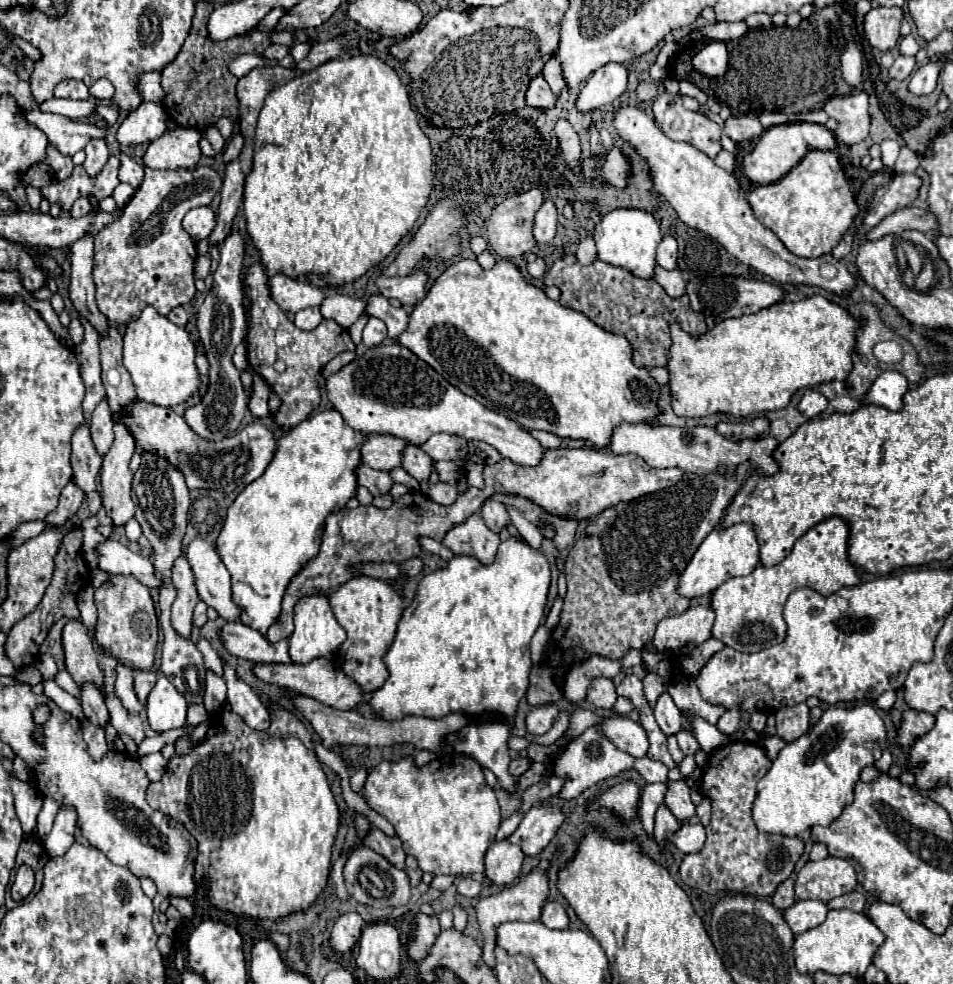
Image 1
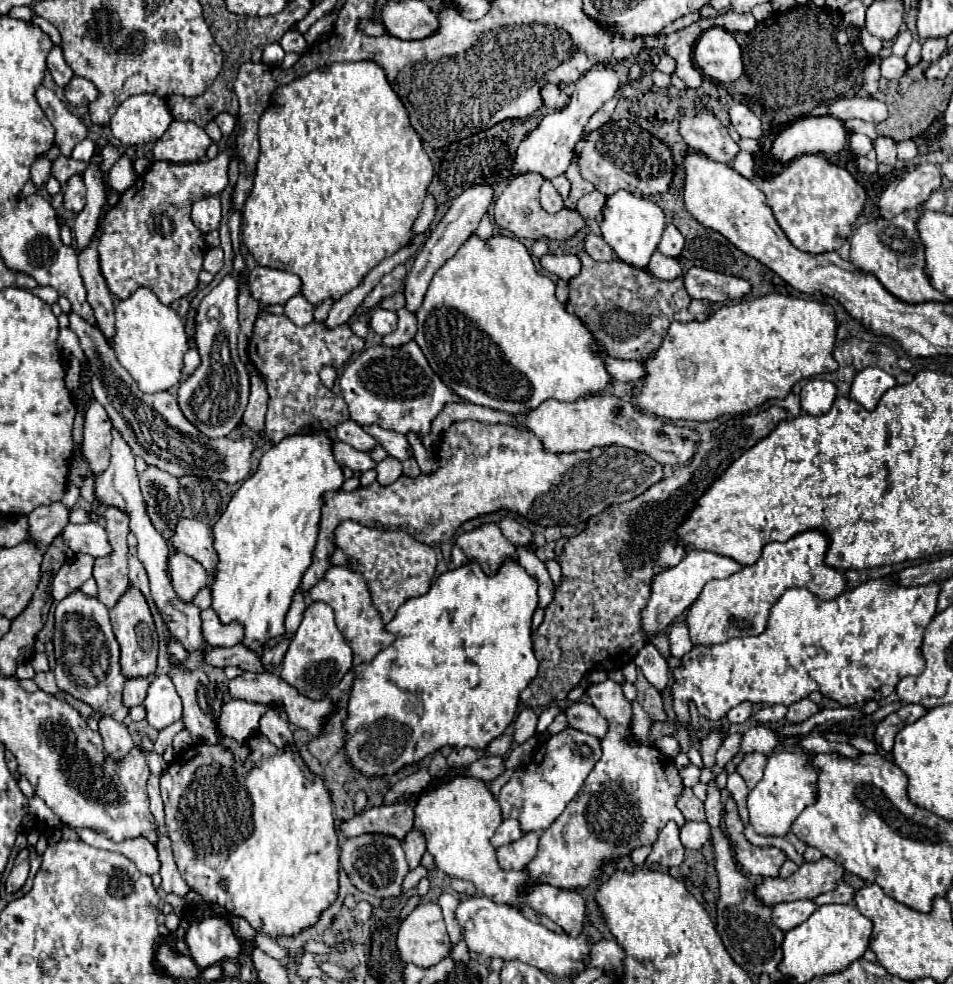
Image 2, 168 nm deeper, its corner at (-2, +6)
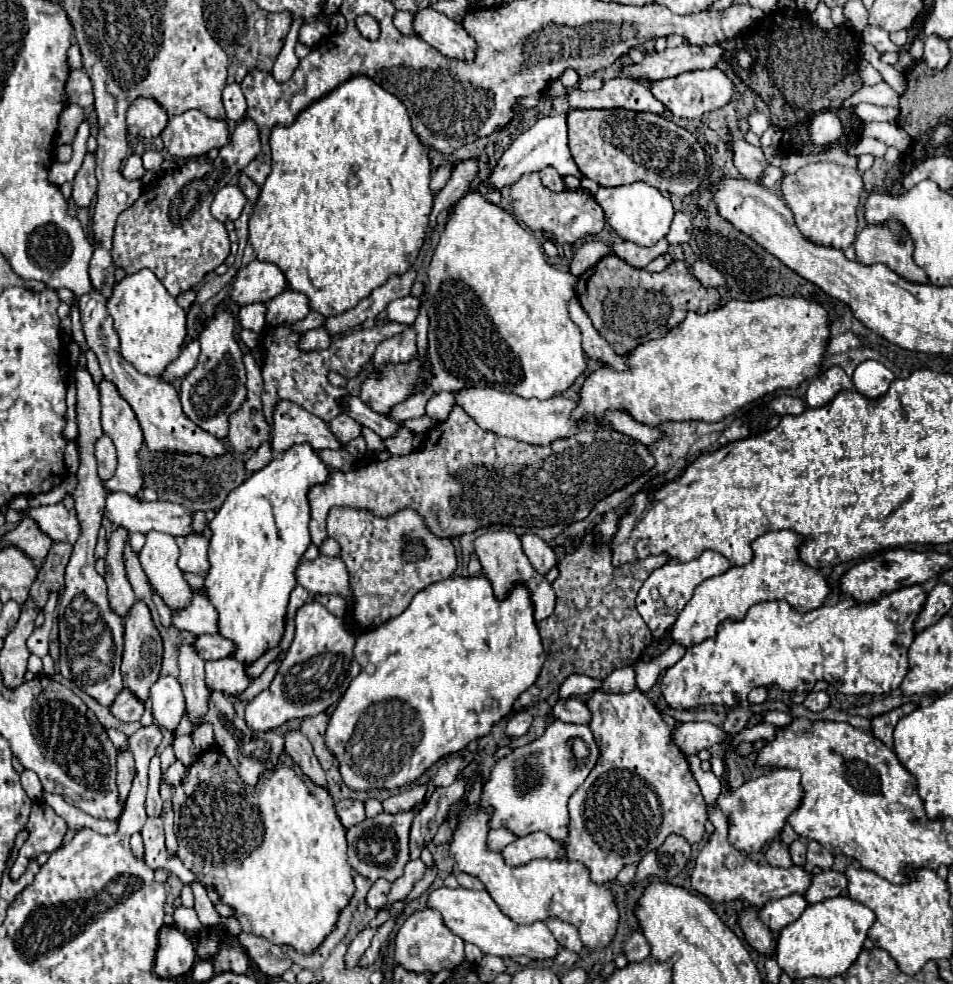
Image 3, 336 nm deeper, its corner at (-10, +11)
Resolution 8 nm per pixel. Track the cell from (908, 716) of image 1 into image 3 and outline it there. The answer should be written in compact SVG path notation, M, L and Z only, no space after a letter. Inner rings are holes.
M906 702L906 704L894 708L894 710L886 712L886 714L880 714L880 716L872 718L872 720L870 720L870 722L872 722L872 734L874 734L876 738L880 738L888 748L892 748L892 744L894 744L894 738L892 738L894 726L898 724L900 718L904 718L906 714L910 714L910 712L916 710L916 708L918 708L916 704Z

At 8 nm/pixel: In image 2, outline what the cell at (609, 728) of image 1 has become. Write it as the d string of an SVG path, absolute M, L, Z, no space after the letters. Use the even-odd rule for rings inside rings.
M574 703L566 709L566 715L568 715L568 723L570 727L574 729L580 729L584 733L590 733L598 739L604 739L606 737L606 731L608 731L608 723L606 719L602 719L602 715L594 709L594 705L590 703Z

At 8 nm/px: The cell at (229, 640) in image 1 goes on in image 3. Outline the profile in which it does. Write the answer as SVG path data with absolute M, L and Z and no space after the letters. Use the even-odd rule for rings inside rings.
M194 592L188 606L172 612L172 626L178 632L192 632L196 636L218 634L218 612L206 596Z

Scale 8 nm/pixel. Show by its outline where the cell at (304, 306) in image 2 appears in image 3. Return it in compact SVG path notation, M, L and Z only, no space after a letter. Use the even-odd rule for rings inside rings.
M286 288L284 292L280 292L272 300L268 300L268 304L266 304L266 328L280 326L284 322L288 322L288 324L298 322L298 320L306 318L308 312L310 312L308 298L300 292Z

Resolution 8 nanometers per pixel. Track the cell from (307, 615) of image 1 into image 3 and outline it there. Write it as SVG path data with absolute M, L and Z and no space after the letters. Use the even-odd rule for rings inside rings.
M306 602L296 612L296 634L280 662L272 684L246 704L246 724L250 730L276 730L288 720L310 718L334 708L352 678L360 672L354 660L354 636L346 624L318 602Z

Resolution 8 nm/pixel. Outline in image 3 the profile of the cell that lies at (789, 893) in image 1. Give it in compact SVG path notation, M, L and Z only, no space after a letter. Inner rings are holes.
M794 840L790 844L790 856L792 856L792 862L796 866L804 866L804 860L806 860L806 844L802 840Z

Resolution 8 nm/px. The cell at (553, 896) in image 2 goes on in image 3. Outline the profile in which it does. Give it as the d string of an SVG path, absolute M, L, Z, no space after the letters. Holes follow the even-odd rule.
M464 800L452 806L448 818L458 818L458 828L452 834L450 854L458 868L466 874L480 878L498 904L498 908L518 924L544 922L546 918L558 918L570 922L578 928L584 946L594 952L606 948L618 928L618 906L614 902L612 890L604 884L598 886L590 880L590 872L584 864L574 860L532 860L524 866L508 866L500 852L490 852L486 848L488 818L490 810L480 810L476 806L466 808Z

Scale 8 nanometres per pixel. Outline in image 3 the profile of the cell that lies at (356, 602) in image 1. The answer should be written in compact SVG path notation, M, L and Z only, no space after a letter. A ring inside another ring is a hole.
M320 554L316 560L302 558L296 566L296 580L312 594L342 594L348 606L352 606L348 570L338 556L330 558Z

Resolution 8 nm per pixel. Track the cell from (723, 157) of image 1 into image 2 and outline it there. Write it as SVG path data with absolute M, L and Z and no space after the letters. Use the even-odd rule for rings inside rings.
M740 151L734 159L732 159L732 169L738 171L740 175L744 175L746 179L754 179L754 159L750 153L746 151Z

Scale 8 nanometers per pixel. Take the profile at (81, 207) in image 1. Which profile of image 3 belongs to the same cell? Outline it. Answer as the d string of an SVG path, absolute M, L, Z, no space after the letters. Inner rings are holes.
M86 154L82 168L76 172L76 178L72 180L72 186L74 186L72 200L76 202L78 208L88 208L92 198L94 198L94 194L96 194L98 180L96 180L94 168L96 168L96 156Z

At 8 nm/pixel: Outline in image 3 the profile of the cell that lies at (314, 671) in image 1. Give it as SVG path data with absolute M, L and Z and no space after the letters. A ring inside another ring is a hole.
M202 634L194 640L194 650L202 660L218 660L226 658L234 652L234 644L220 634Z

